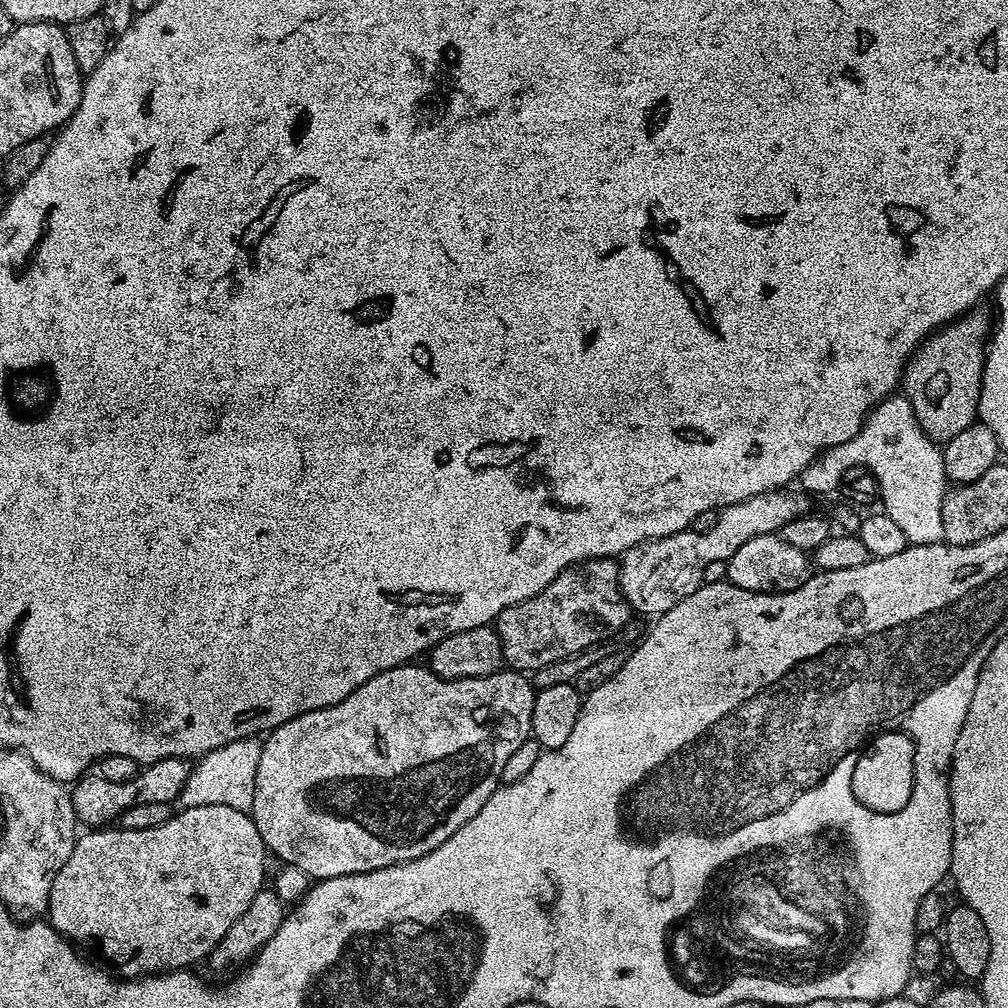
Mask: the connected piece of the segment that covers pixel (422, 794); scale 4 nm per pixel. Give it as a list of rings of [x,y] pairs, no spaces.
[[[409,662],[407,664],[400,664],[397,668],[382,670],[378,674],[374,674],[374,678],[370,678],[370,682],[362,682],[362,686],[358,686],[358,690],[354,690],[354,694],[342,698],[342,702],[338,702],[329,708],[319,708],[313,712],[307,712],[298,718],[290,718],[290,722],[282,722],[282,726],[273,728],[271,732],[263,737],[262,758],[258,758],[258,778],[254,778],[254,806],[250,815],[254,826],[258,826],[258,834],[262,834],[262,842],[264,843],[265,849],[271,855],[273,852],[278,859],[282,860],[280,862],[290,867],[296,867],[313,881],[329,880],[330,878],[338,878],[339,876],[362,874],[363,872],[373,872],[374,870],[382,870],[386,866],[410,862],[414,858],[422,858],[422,854],[430,854],[430,850],[442,846],[442,842],[446,842],[446,838],[450,838],[450,834],[454,834],[454,830],[466,826],[466,822],[470,822],[470,818],[474,818],[474,814],[478,814],[478,810],[482,810],[485,802],[496,793],[496,789],[501,783],[500,775],[502,774],[502,766],[506,766],[506,762],[510,759],[510,754],[514,754],[514,750],[518,750],[518,746],[522,746],[522,742],[526,742],[532,735],[532,715],[534,714],[537,689],[534,687],[531,679],[523,672],[501,670],[489,676],[447,680],[438,674],[434,674],[431,668],[427,666],[421,666],[419,668],[418,665],[419,663]]]

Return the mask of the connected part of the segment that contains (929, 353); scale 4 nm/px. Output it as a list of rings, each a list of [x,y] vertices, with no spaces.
[[[981,310],[964,315],[936,329],[908,360],[902,377],[902,394],[914,406],[914,414],[931,440],[954,438],[966,426],[977,423],[984,354],[990,339],[990,316]]]

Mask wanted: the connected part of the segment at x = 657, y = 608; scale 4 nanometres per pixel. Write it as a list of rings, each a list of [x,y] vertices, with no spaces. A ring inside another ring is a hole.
[[[787,487],[775,488],[773,492],[766,494],[754,494],[754,498],[746,498],[742,502],[734,502],[730,506],[719,509],[711,530],[675,532],[666,538],[647,540],[644,544],[628,549],[619,557],[618,563],[620,565],[620,592],[624,595],[629,609],[633,613],[641,612],[644,616],[652,616],[651,618],[663,616],[665,612],[678,606],[678,602],[682,602],[682,598],[690,598],[690,594],[694,594],[694,590],[700,588],[700,585],[703,584],[703,571],[710,562],[727,561],[734,554],[734,550],[738,550],[738,546],[746,546],[746,542],[750,542],[750,538],[779,533],[780,528],[786,526],[786,522],[790,522],[795,516],[809,515],[809,497],[803,491],[792,491],[791,487]]]

